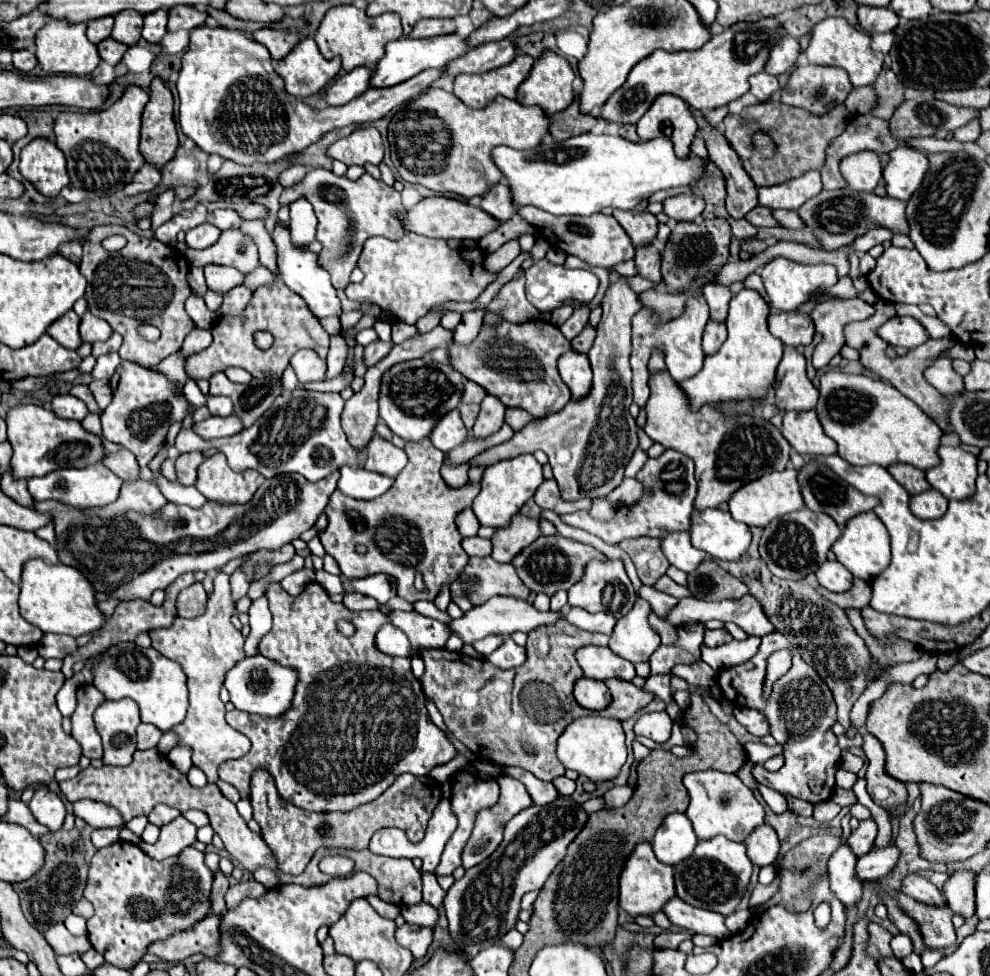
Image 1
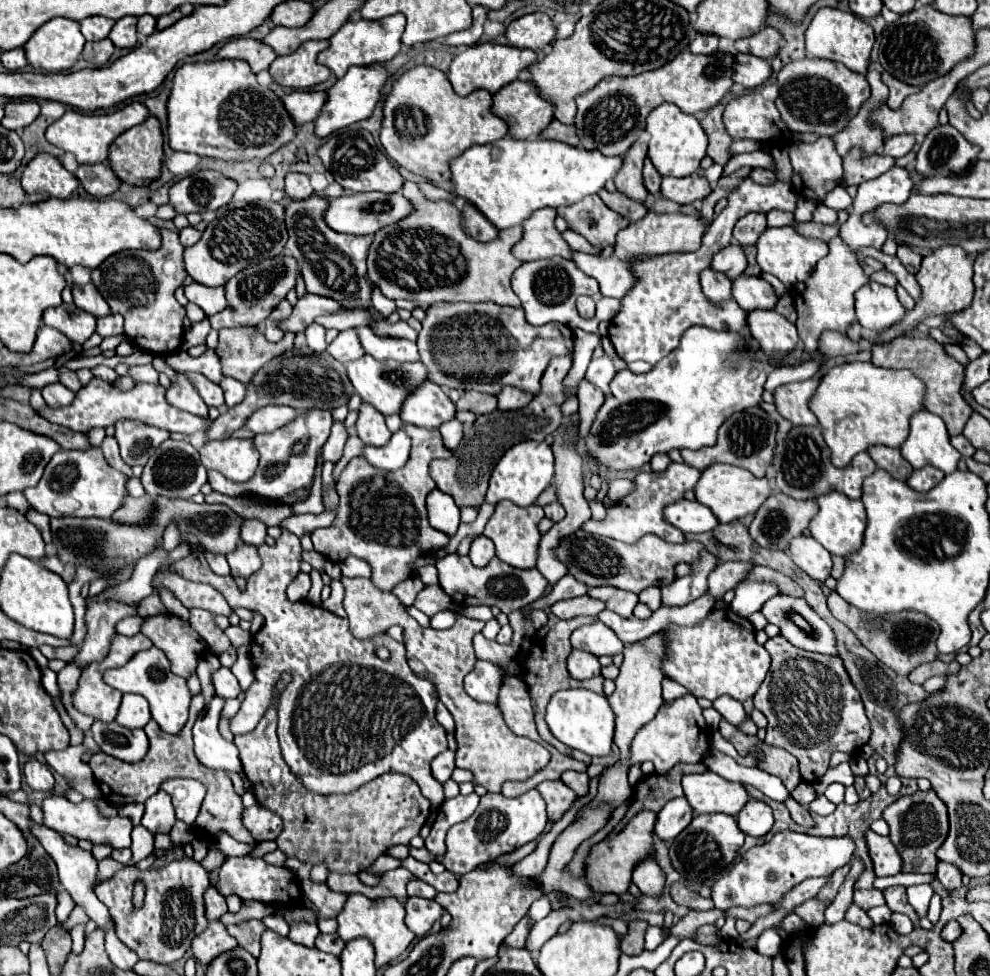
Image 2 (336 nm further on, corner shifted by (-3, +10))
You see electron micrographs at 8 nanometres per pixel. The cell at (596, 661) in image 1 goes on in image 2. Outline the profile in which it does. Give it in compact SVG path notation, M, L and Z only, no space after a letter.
M600 620L576 628L570 636L570 642L574 648L588 650L594 656L614 656L624 650L624 644L618 640L618 636Z

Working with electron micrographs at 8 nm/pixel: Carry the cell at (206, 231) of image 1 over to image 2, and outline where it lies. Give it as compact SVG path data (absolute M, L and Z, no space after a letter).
M192 226L180 230L180 242L182 242L182 246L194 246L200 240L200 236L202 234L198 230L194 230Z

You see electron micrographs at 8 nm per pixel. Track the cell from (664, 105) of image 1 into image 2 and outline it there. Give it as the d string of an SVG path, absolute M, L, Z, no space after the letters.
M662 104L650 112L646 132L650 134L648 158L660 176L682 178L700 168L700 160L706 156L706 134L702 134L702 126L696 116L682 114L674 104Z

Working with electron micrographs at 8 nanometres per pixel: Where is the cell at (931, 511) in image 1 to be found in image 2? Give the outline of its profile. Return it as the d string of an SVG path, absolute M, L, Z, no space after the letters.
M922 466L912 472L912 476L908 478L908 486L914 488L916 492L928 492L942 480L942 476L944 476L942 470L934 466Z

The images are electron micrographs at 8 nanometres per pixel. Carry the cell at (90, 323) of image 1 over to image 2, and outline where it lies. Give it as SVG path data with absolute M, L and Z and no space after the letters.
M88 282L84 286L72 286L72 296L74 296L74 304L78 308L94 314L96 318L110 314L108 302L102 298L102 294L96 290L96 286L92 282Z

